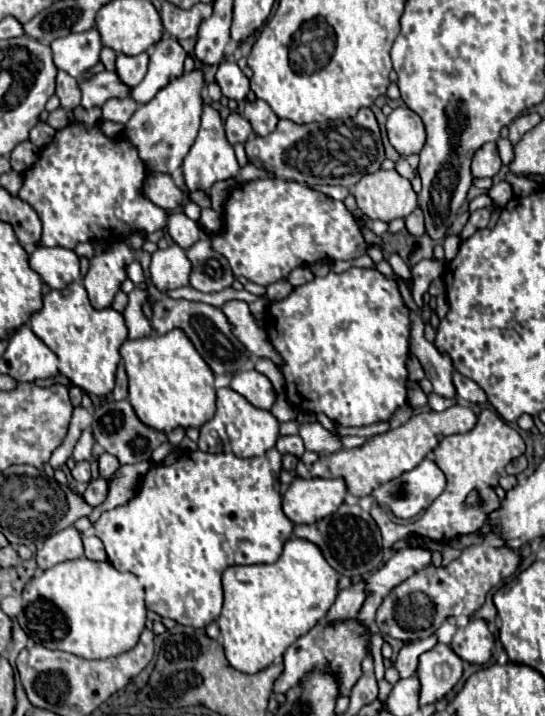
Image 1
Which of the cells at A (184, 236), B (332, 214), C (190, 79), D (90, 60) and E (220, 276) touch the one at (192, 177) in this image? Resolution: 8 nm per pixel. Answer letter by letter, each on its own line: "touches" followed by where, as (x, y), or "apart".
A: apart
B: touches (255, 179)
C: touches (197, 133)
D: apart
E: apart

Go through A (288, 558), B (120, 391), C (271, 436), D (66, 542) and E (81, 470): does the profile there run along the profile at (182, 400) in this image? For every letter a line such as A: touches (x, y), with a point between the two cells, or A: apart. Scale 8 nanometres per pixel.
A: apart
B: touches (127, 378)
C: touches (215, 410)
D: apart
E: apart

